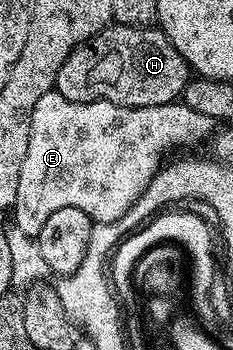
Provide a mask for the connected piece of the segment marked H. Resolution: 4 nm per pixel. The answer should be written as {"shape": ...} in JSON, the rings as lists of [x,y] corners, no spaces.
{"shape":[[[112,23],[93,39],[79,43],[62,61],[54,88],[62,97],[79,103],[113,103],[119,107],[145,107],[177,102],[190,78],[188,62],[170,45],[159,26],[131,27]]]}

